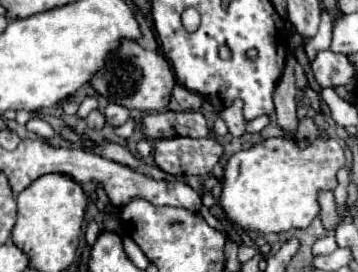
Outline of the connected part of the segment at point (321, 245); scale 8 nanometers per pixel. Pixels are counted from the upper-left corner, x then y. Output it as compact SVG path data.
M329 230L327 232L327 237L318 240L312 246L313 256L327 254L329 252L335 251L338 248L336 239L335 239L335 230Z

